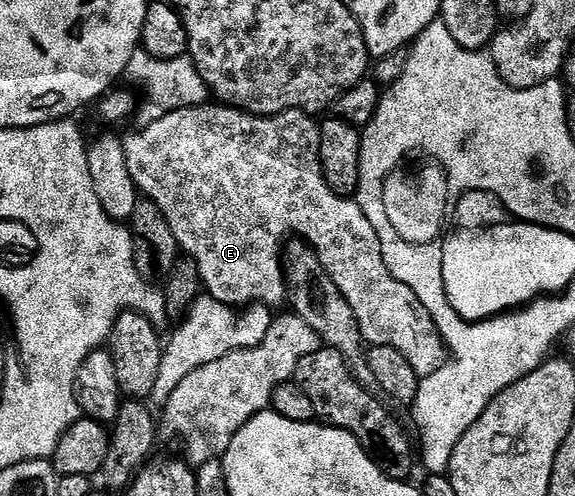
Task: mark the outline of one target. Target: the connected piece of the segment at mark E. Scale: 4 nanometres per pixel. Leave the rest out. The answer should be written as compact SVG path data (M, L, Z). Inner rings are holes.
M221 103L197 105L195 109L172 111L172 115L164 115L164 119L156 119L156 123L139 128L137 130L139 133L132 134L130 138L127 136L124 144L128 171L139 194L147 201L156 202L164 219L168 219L168 227L172 227L172 235L176 235L179 250L188 255L189 260L196 263L207 294L231 307L250 307L255 303L261 303L267 307L283 304L286 301L284 242L291 235L297 235L317 251L320 263L324 263L324 271L328 271L328 275L332 275L332 283L336 283L336 287L340 287L340 295L344 295L344 299L348 299L348 307L352 307L352 311L360 323L363 342L367 346L396 347L396 351L400 351L400 355L404 355L404 359L408 359L408 363L412 363L412 371L416 371L416 375L420 379L424 379L428 375L440 371L446 365L448 360L446 344L442 341L440 331L436 327L432 315L424 307L424 303L420 303L420 299L416 299L416 295L411 289L404 283L400 283L400 279L396 279L388 271L380 251L380 239L376 235L372 223L368 223L368 215L364 215L364 211L360 211L357 200L342 197L336 191L332 191L332 187L328 187L322 174L319 128L319 122L311 114L297 109L290 109L287 113L278 113L274 117L259 117L257 113L248 113Z

